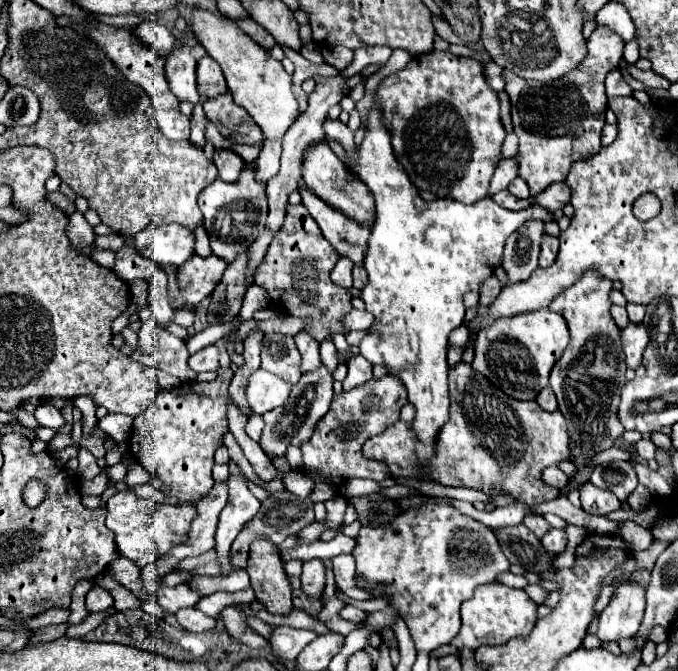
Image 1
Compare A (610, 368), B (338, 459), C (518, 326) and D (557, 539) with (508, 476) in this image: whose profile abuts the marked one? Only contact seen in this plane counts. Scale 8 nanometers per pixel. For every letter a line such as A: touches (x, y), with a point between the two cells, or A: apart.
A: touches (568, 432)
B: touches (376, 459)
C: touches (499, 386)
D: apart

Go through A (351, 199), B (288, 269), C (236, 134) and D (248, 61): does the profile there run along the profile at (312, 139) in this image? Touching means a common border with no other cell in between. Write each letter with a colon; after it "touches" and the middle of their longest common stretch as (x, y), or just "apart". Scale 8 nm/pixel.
A: touches (303, 158)
B: touches (284, 217)
C: apart
D: touches (289, 127)

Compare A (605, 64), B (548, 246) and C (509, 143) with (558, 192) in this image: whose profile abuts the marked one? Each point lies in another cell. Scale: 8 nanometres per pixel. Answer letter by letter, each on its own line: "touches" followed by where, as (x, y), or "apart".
A: touches (547, 187)
B: apart
C: apart

